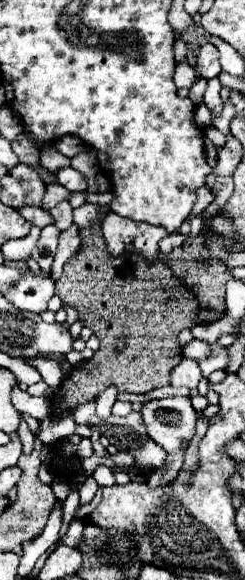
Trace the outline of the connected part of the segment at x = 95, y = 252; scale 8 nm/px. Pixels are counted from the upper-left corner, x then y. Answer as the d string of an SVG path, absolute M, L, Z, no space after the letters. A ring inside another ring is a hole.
M93 226L89 230L81 230L81 248L79 252L65 264L63 274L59 282L55 284L55 294L65 302L79 310L81 320L85 320L85 326L93 330L93 334L101 340L99 350L91 360L81 360L77 366L73 366L61 386L55 390L51 404L53 414L71 414L77 406L87 404L95 400L105 388L115 386L119 392L131 392L131 394L145 394L153 388L167 386L169 384L169 372L173 366L181 362L181 346L177 342L177 334L183 328L191 328L193 324L203 322L215 322L225 314L225 284L229 280L227 266L221 260L215 260L205 250L205 232L199 232L191 246L187 250L177 248L171 252L171 256L159 254L155 264L147 264L143 256L135 254L123 254L123 256L109 256L105 250L105 242L101 236L101 226ZM197 256L205 256L211 260L211 268L203 270L195 264Z

